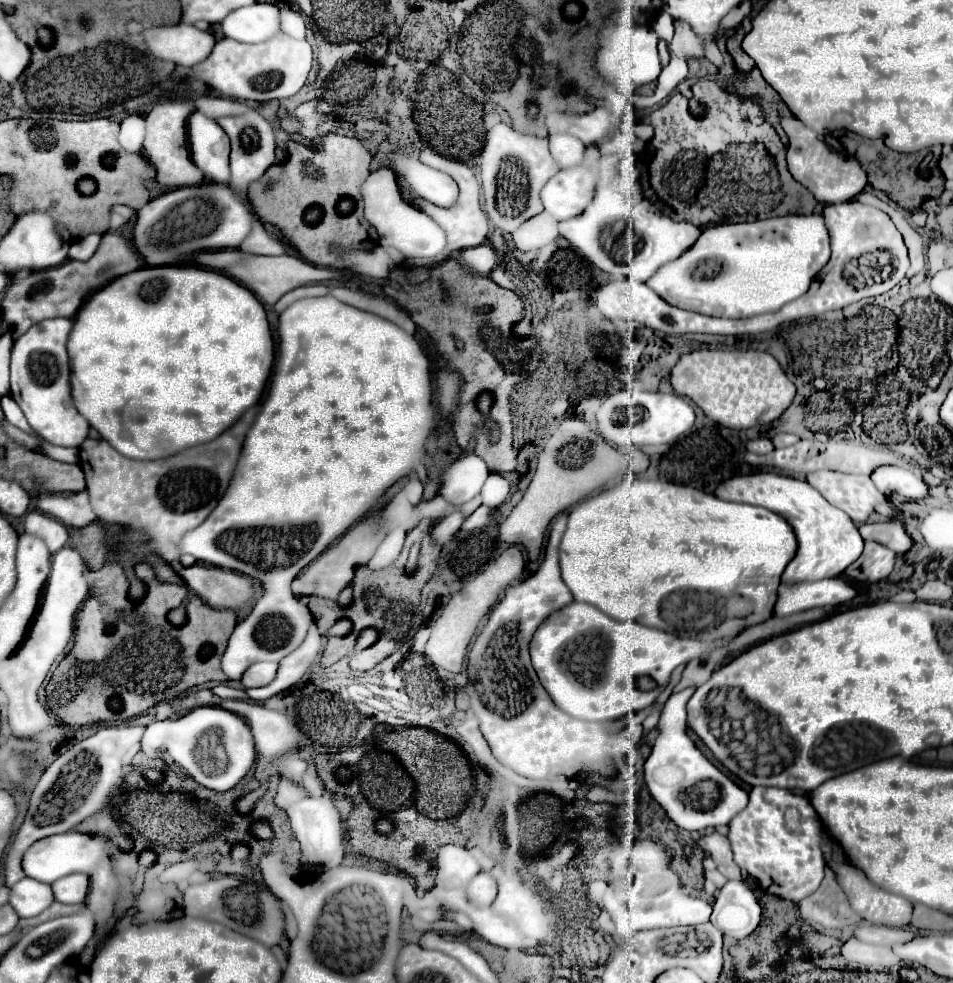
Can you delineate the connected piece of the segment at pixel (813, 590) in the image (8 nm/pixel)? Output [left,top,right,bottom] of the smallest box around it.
[776,578,854,616]

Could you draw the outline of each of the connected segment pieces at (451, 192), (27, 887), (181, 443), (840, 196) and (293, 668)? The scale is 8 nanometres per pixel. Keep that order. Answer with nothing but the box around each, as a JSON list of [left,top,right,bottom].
[[390,152,460,208],[10,878,54,918],[68,266,274,460],[782,118,866,204],[246,624,324,702]]

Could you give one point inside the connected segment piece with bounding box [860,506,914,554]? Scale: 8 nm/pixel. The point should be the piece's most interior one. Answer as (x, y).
(892, 534)

